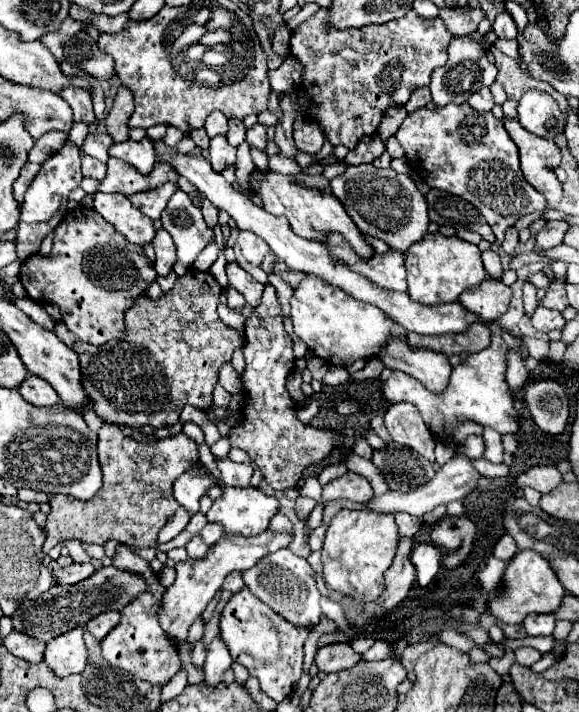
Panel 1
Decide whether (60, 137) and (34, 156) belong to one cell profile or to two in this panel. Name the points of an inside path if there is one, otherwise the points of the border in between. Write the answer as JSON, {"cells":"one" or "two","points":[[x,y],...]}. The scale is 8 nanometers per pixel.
{"cells":"one","points":[[44,140]]}

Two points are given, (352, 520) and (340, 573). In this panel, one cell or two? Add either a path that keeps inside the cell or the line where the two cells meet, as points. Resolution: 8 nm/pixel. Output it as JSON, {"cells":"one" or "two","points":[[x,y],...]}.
{"cells":"one","points":[[339,533],[347,556]]}

